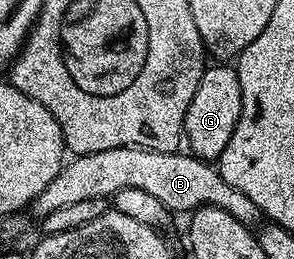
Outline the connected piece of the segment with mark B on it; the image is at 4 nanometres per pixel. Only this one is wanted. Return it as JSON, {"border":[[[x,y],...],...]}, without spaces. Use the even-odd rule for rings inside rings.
{"border":[[[137,146],[106,148],[106,152],[78,154],[65,161],[58,176],[54,176],[54,180],[50,180],[50,184],[46,184],[46,188],[42,188],[30,203],[30,213],[33,218],[43,220],[50,216],[50,212],[58,212],[58,208],[78,204],[81,200],[111,199],[112,195],[122,192],[122,188],[142,188],[142,192],[158,196],[170,212],[191,212],[202,206],[217,206],[249,228],[255,227],[262,218],[254,200],[238,192],[234,184],[226,184],[215,165],[193,158],[188,152],[154,152]]]}

